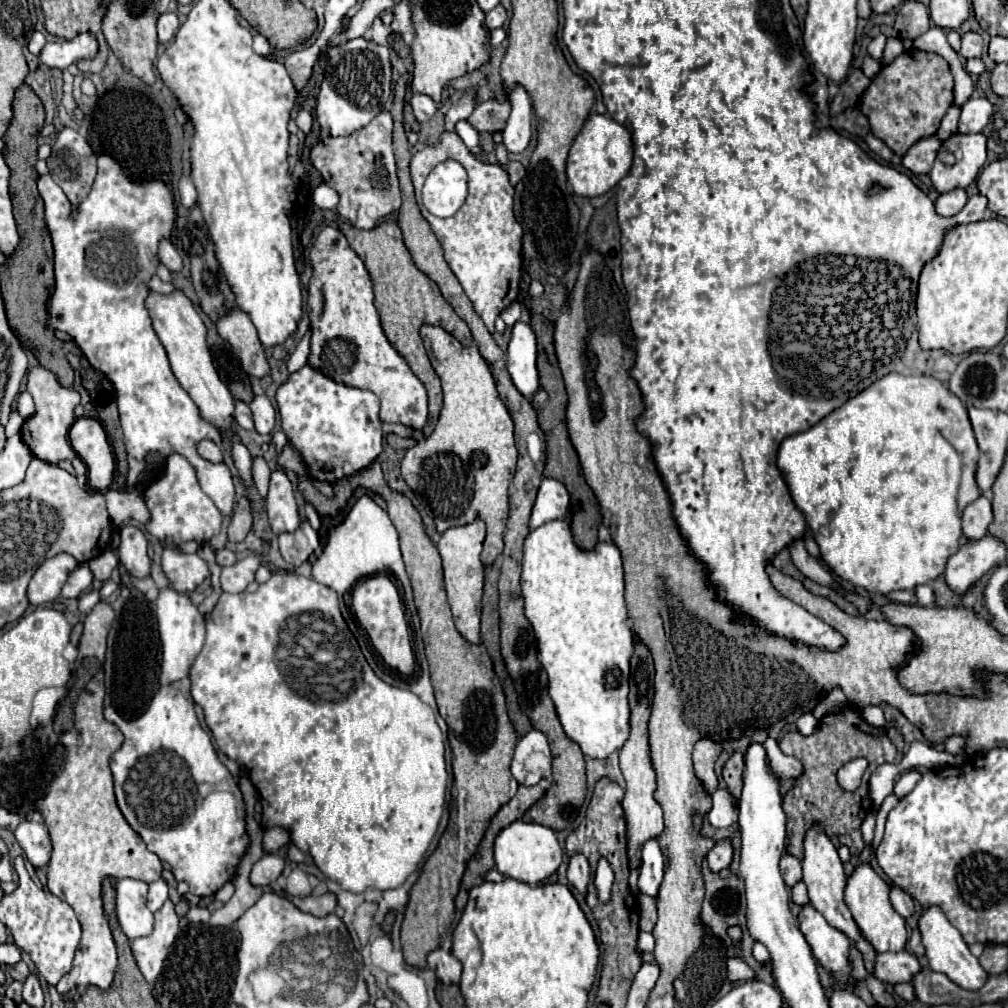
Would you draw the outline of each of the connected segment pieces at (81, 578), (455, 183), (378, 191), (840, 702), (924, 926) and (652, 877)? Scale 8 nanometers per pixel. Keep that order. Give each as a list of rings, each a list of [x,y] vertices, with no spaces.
[[[78,564],[78,568],[68,576],[68,580],[62,588],[62,596],[78,598],[90,584],[92,584],[92,572],[90,572],[88,564]]]
[[[444,160],[428,174],[422,188],[424,206],[440,218],[454,216],[468,194],[468,176],[456,160]]]
[[[380,112],[368,126],[346,138],[330,136],[318,142],[310,152],[310,160],[324,182],[338,192],[340,200],[336,210],[352,226],[370,230],[380,218],[400,208],[402,200],[392,152],[392,116],[388,112]]]
[[[834,688],[830,690],[830,694],[816,706],[814,710],[814,716],[816,720],[822,720],[822,716],[826,716],[826,712],[838,712],[838,708],[846,708],[846,696],[840,688]]]
[[[930,906],[928,910],[922,912],[922,916],[918,920],[918,928],[922,932],[922,942],[926,946],[928,966],[932,970],[950,976],[950,980],[954,980],[954,984],[958,984],[960,988],[966,988],[966,990],[972,990],[972,992],[982,988],[982,984],[988,980],[988,974],[980,966],[978,958],[972,956],[972,952],[968,950],[960,932],[948,922],[948,918],[944,916],[944,912],[938,906]]]
[[[648,840],[642,850],[642,866],[638,876],[638,890],[640,894],[648,894],[658,898],[658,888],[664,876],[664,856],[658,846],[658,840]]]

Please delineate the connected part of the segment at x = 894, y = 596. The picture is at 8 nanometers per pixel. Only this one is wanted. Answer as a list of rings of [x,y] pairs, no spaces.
[[[896,591],[886,596],[888,601],[901,603],[901,604],[915,604],[916,597],[914,591]]]

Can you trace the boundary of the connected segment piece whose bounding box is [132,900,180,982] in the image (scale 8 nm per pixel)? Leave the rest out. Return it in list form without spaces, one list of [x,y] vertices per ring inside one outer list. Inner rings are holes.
[[[166,900],[166,904],[154,914],[154,918],[154,932],[146,938],[136,938],[132,942],[134,960],[148,982],[154,982],[156,976],[162,972],[164,960],[180,932],[180,918],[174,912],[172,900]]]

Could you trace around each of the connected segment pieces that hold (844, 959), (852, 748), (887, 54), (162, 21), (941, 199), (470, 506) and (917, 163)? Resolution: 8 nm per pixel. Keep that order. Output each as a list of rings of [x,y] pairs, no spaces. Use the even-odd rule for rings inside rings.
[[[810,904],[802,908],[798,922],[822,968],[832,974],[836,983],[854,984],[855,980],[850,976],[850,940],[840,930],[832,928]]]
[[[846,708],[838,714],[826,716],[812,736],[802,736],[798,732],[790,732],[780,742],[780,748],[782,750],[792,750],[792,756],[800,756],[798,742],[804,742],[804,756],[800,758],[800,762],[804,764],[804,776],[796,780],[794,790],[784,798],[786,830],[788,830],[788,838],[790,838],[786,850],[788,850],[788,854],[792,854],[800,860],[804,856],[804,846],[802,844],[804,844],[804,836],[806,836],[806,830],[810,828],[810,824],[822,824],[822,828],[828,836],[838,836],[840,844],[848,846],[852,856],[860,856],[860,852],[864,850],[860,824],[872,812],[872,802],[870,802],[870,796],[868,796],[868,780],[870,780],[870,774],[880,764],[894,762],[896,748],[890,742],[890,738],[886,736],[884,730],[868,724],[868,732],[862,732],[858,728],[858,722],[862,722],[860,714],[852,708]],[[860,756],[864,756],[870,764],[864,772],[860,788],[854,790],[854,792],[846,792],[846,790],[840,788],[840,784],[836,780],[836,772],[846,762],[850,762],[854,758],[860,758]]]
[[[888,38],[888,44],[886,44],[886,48],[884,48],[884,58],[882,58],[882,64],[886,66],[886,64],[890,64],[896,56],[900,56],[904,52],[904,46],[902,46],[902,42],[898,40],[898,38]]]
[[[166,12],[166,14],[162,14],[162,16],[158,18],[158,22],[156,22],[158,42],[160,42],[160,44],[170,42],[170,40],[174,38],[178,26],[180,26],[180,22],[178,22],[178,16],[176,16],[174,12]]]
[[[962,188],[950,190],[950,192],[938,196],[938,200],[936,200],[936,212],[940,216],[946,216],[946,218],[954,216],[954,214],[958,214],[966,206],[966,200],[968,200],[966,190],[962,190]]]
[[[422,326],[420,328],[422,340],[426,342],[426,348],[432,358],[432,366],[436,374],[442,380],[444,390],[444,406],[440,410],[440,420],[424,442],[410,448],[402,460],[402,478],[412,488],[412,492],[422,502],[424,510],[434,518],[438,532],[452,526],[470,524],[474,518],[484,520],[488,532],[486,532],[486,548],[482,552],[482,564],[490,566],[496,562],[496,558],[502,554],[502,534],[508,520],[508,486],[512,482],[516,470],[516,445],[514,440],[514,424],[512,418],[502,404],[494,378],[490,374],[488,364],[480,356],[476,346],[462,346],[454,336],[450,336],[446,330],[438,326]]]
[[[930,136],[930,138],[916,142],[902,158],[904,168],[912,170],[914,174],[928,174],[932,170],[934,160],[936,160],[938,148],[940,148],[940,140],[936,136]]]

